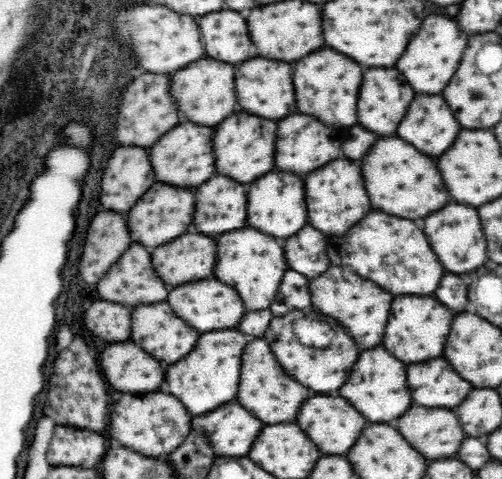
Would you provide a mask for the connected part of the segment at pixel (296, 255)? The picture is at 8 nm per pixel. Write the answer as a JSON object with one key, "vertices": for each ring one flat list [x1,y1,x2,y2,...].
{"vertices":[[304,226,296,236,286,240,285,260,290,269,302,273,308,282,322,274,330,263,326,255,324,234,316,232,312,226]]}

